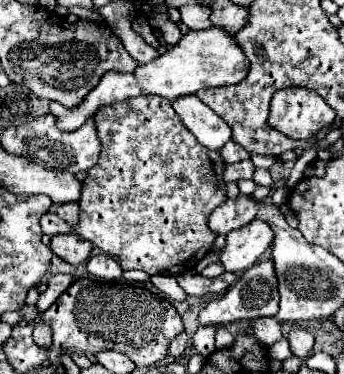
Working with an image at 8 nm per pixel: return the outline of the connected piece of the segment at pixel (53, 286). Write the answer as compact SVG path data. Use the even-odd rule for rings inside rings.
M57 273L57 275L53 275L53 277L49 279L47 291L41 293L41 297L39 297L39 301L37 301L39 311L43 313L45 309L49 309L49 307L67 291L67 287L69 287L73 281L75 281L75 279L73 279L73 275L69 275L69 273Z

